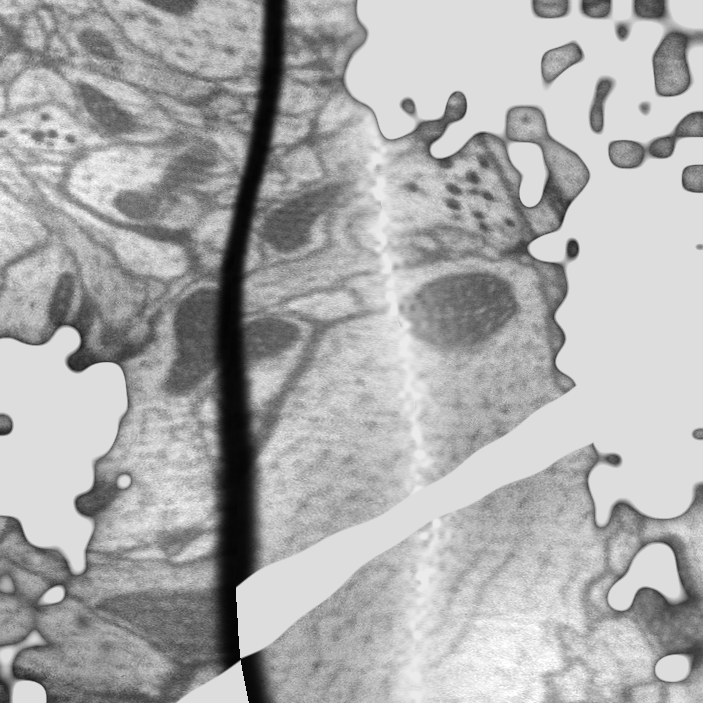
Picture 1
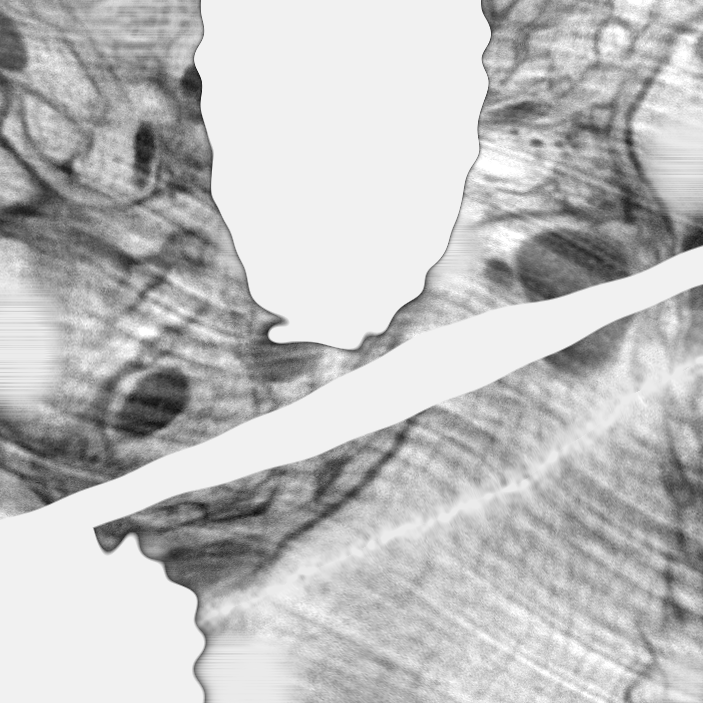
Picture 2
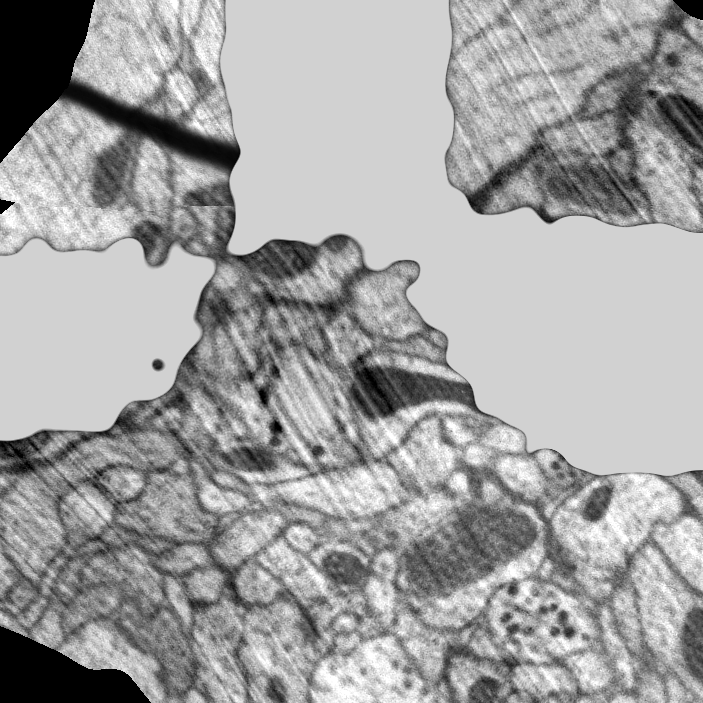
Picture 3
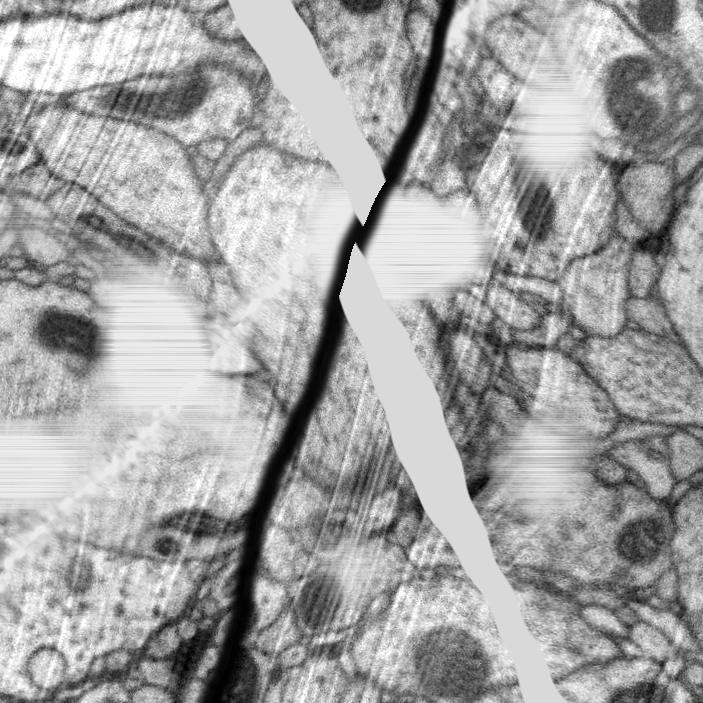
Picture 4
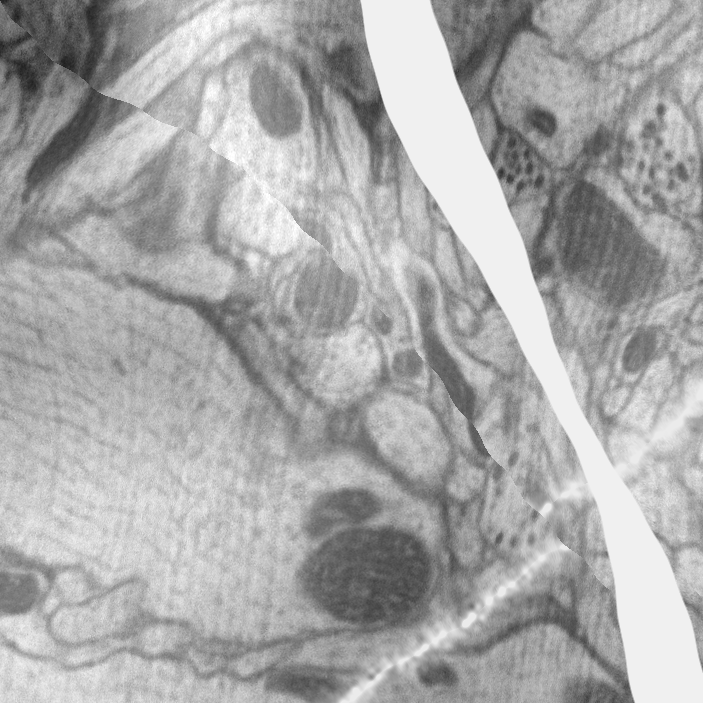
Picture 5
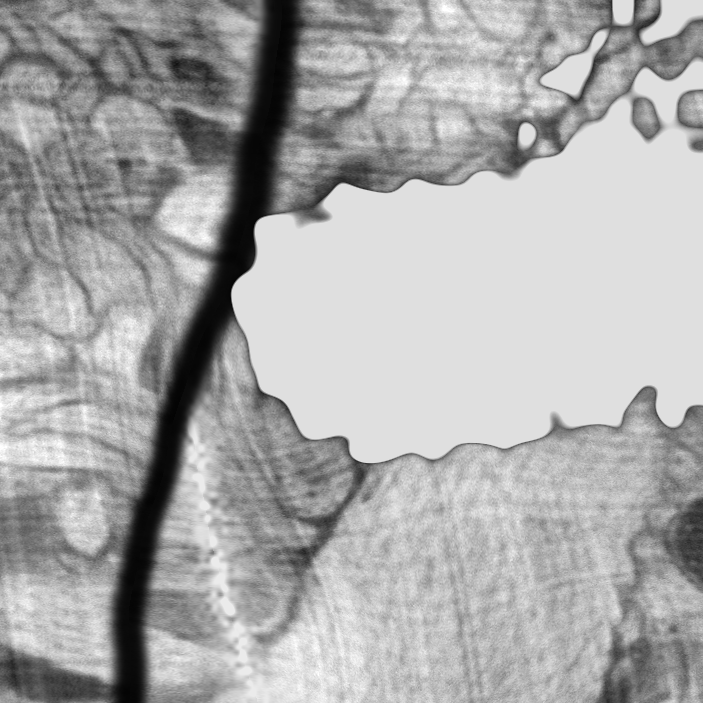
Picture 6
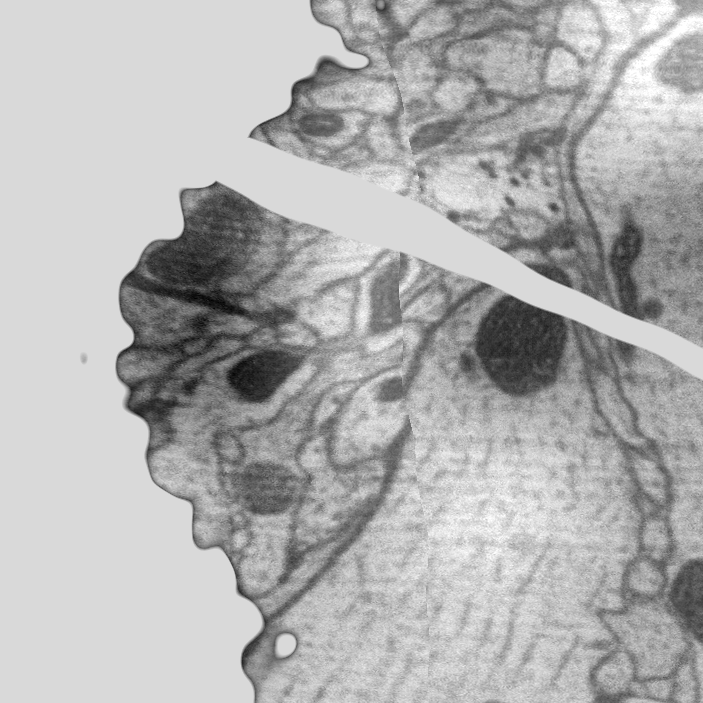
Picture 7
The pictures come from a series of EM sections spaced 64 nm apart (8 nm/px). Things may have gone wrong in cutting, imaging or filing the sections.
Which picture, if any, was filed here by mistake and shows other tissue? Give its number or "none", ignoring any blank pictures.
4

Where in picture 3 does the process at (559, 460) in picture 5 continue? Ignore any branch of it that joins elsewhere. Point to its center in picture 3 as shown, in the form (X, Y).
(358, 491)

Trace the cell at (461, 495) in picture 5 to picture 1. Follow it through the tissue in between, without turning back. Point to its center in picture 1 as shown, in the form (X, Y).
(323, 307)

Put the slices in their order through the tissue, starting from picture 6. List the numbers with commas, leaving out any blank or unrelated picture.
6, 1, 7, 2, 3, 5

